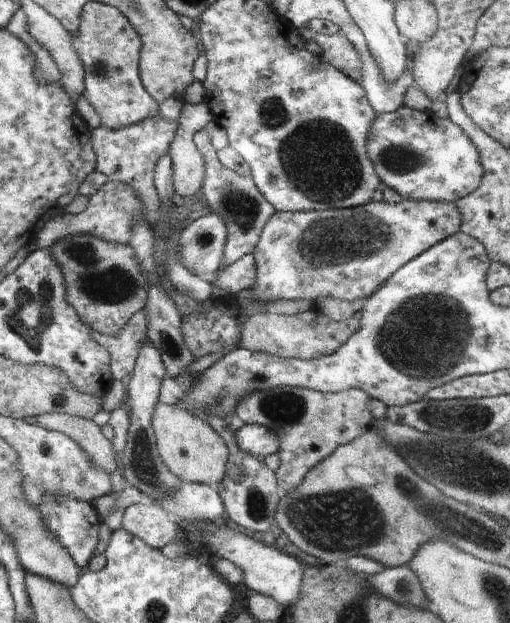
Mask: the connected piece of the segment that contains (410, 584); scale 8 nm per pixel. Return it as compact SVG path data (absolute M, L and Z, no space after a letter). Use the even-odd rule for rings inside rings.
M407 565L392 567L382 573L368 575L373 590L378 589L384 596L398 604L424 604L424 591L418 577Z

